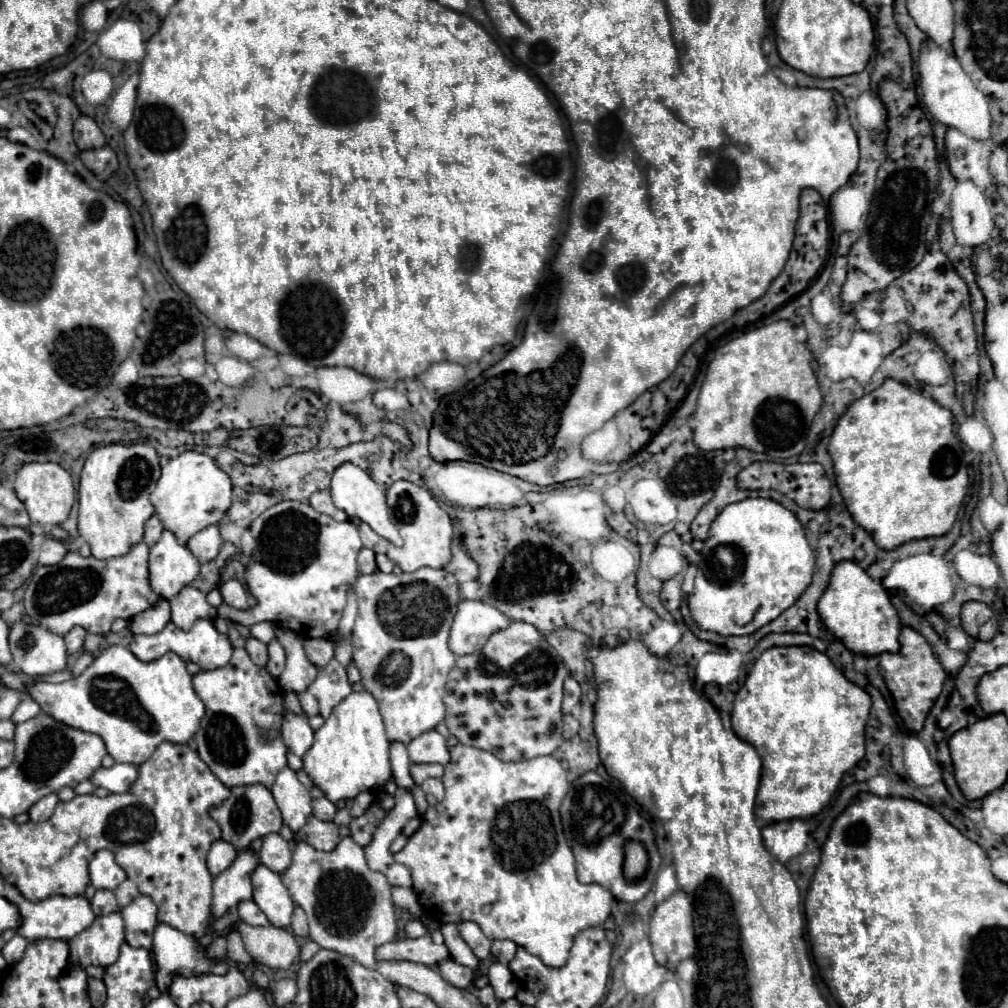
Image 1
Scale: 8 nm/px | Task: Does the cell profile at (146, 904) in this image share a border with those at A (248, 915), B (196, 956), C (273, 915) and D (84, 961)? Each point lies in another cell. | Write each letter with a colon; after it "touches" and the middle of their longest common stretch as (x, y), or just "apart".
A: apart
B: touches (152, 936)
C: apart
D: touches (123, 925)

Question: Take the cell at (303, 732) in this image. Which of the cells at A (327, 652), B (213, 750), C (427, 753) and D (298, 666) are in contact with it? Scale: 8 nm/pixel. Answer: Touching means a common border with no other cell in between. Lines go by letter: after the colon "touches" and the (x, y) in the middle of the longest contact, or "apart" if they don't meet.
A: apart
B: touches (284, 743)
C: apart
D: apart

